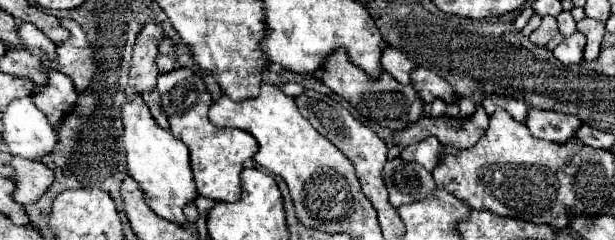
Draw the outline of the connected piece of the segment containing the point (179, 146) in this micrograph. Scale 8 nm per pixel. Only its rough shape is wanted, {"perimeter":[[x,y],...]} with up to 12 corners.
{"perimeter":[[139,94],[121,106],[129,176],[161,218],[197,196],[187,146]]}

